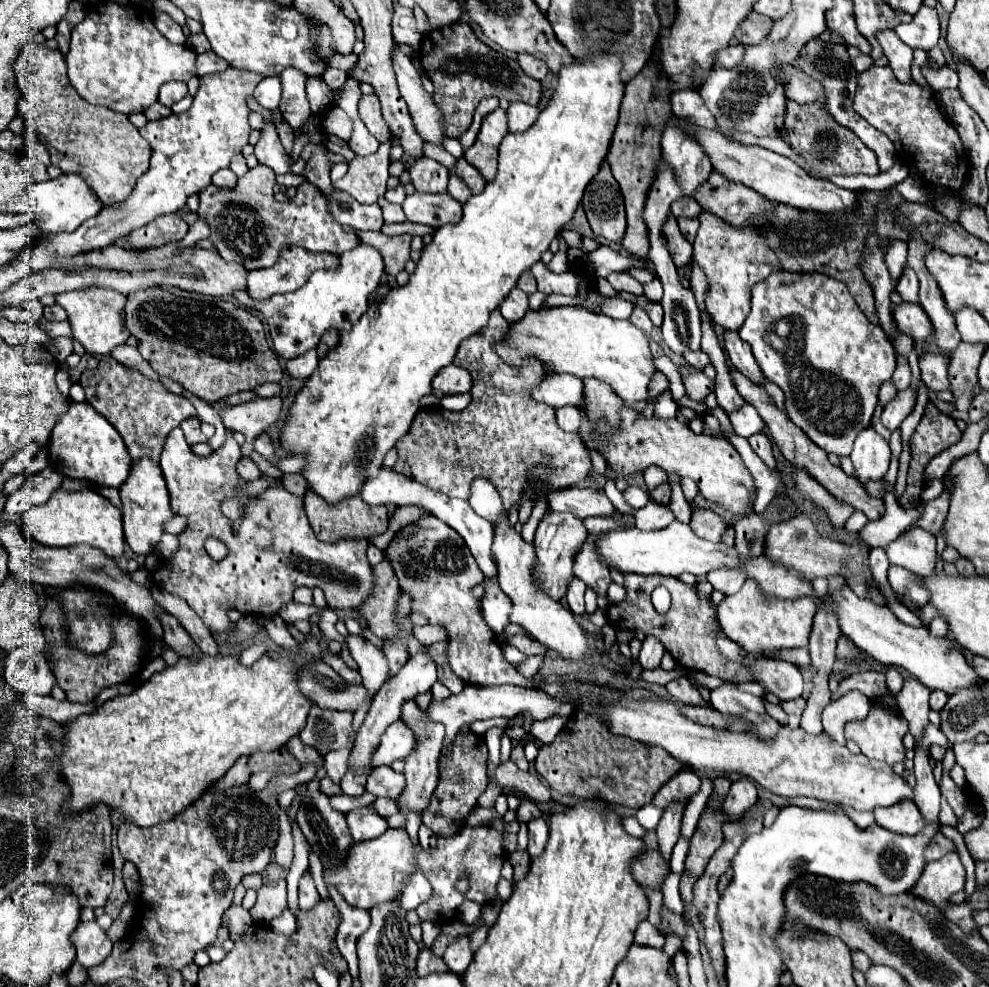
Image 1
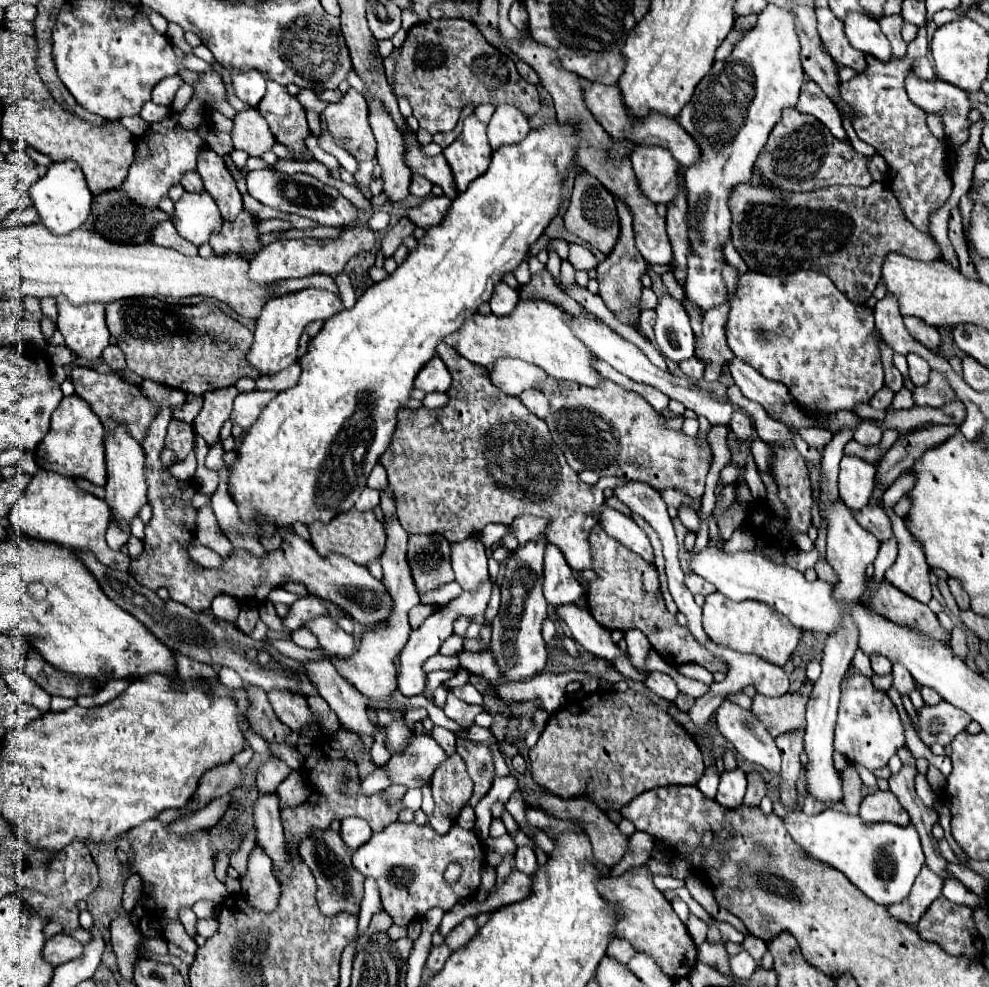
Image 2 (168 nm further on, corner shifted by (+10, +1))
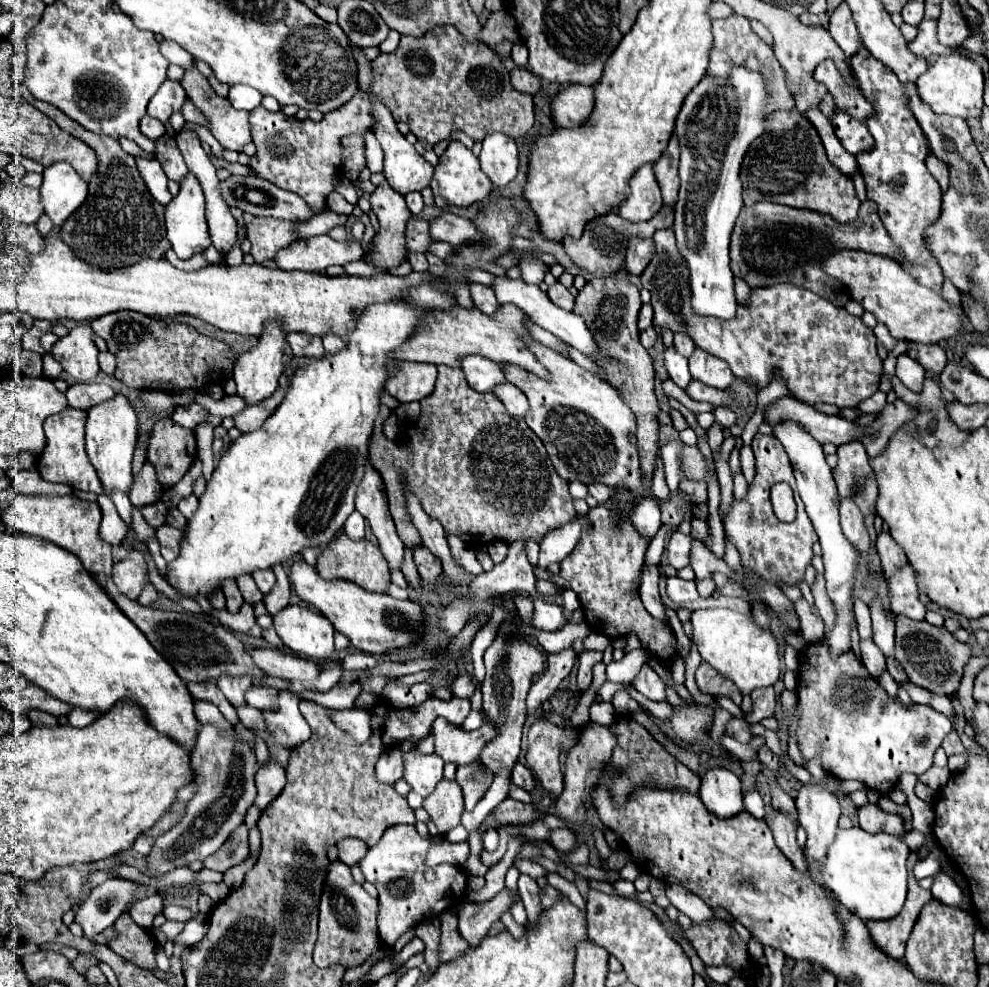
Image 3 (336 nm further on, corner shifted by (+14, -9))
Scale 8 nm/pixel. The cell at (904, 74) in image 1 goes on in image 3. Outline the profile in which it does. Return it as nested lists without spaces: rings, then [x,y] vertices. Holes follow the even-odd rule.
[[[845,1],[831,15],[831,19],[829,19],[829,33],[835,39],[835,43],[843,49],[847,59],[851,59],[853,53],[857,53],[857,49],[861,45],[861,39],[857,35],[855,23],[851,19],[851,9],[849,9],[849,5]]]

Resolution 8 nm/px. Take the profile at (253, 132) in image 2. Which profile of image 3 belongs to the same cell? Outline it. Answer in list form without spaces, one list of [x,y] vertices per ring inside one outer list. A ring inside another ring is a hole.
[[[191,65],[189,69],[185,69],[185,75],[181,79],[183,89],[187,91],[189,101],[203,113],[203,117],[207,119],[207,129],[211,131],[211,135],[225,147],[225,149],[233,149],[233,151],[241,151],[241,147],[245,143],[251,143],[251,133],[249,133],[249,113],[245,111],[237,111],[233,109],[233,105],[229,105],[227,99],[215,95],[215,91],[211,89],[209,81],[197,71],[195,65]]]

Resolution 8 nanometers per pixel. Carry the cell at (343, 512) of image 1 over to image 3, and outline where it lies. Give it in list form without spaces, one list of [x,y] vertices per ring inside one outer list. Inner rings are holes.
[[[339,535],[333,539],[333,543],[329,543],[319,559],[317,559],[317,573],[323,579],[347,579],[357,583],[359,587],[367,589],[367,591],[377,591],[377,593],[387,593],[387,587],[391,585],[391,577],[389,577],[389,565],[383,557],[383,553],[379,551],[377,545],[369,543],[367,539],[363,541],[351,541],[347,535]]]

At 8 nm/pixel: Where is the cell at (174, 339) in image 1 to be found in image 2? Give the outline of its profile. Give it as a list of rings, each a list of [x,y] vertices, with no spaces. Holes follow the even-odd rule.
[[[137,297],[137,299],[119,299],[107,303],[105,313],[107,313],[107,327],[111,335],[117,339],[117,345],[125,353],[127,367],[133,373],[141,375],[143,379],[151,379],[155,383],[175,387],[185,393],[203,395],[205,391],[231,387],[241,377],[251,377],[251,379],[261,377],[247,363],[247,353],[249,347],[253,345],[253,333],[211,303],[169,305],[159,301],[157,297]]]

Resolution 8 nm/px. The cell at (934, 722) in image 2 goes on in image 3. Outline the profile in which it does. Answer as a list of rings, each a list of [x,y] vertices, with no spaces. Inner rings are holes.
[[[819,573],[813,585],[813,597],[815,597],[815,607],[819,609],[825,621],[825,635],[821,641],[807,643],[807,647],[799,651],[799,671],[797,671],[799,719],[795,731],[799,751],[805,761],[811,761],[819,755],[823,769],[841,781],[855,779],[865,783],[867,789],[873,793],[889,795],[903,773],[921,775],[933,765],[933,755],[941,745],[943,737],[953,729],[953,723],[943,713],[937,713],[927,705],[917,705],[917,703],[903,705],[901,699],[889,697],[887,691],[877,683],[877,679],[869,677],[869,671],[857,659],[853,649],[849,649],[849,653],[841,653],[841,657],[831,657],[829,645],[825,645],[825,637],[829,635],[829,629],[833,629],[833,621],[837,619],[837,615],[833,613],[833,603],[825,593],[825,579]]]

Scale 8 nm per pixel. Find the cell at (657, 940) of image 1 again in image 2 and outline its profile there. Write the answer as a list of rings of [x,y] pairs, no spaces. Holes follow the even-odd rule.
[[[613,939],[609,943],[609,949],[607,949],[607,955],[611,955],[613,959],[619,959],[623,963],[631,961],[637,953],[633,951],[633,945],[627,941],[627,939]]]

